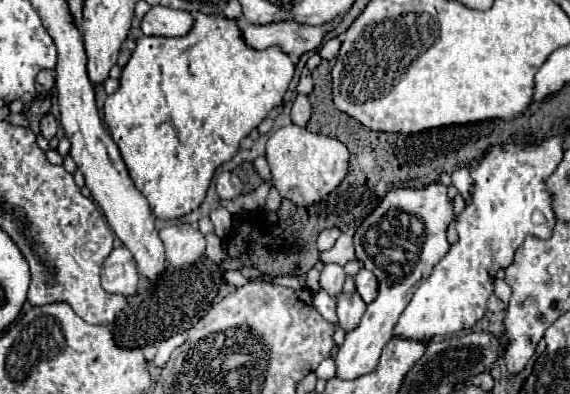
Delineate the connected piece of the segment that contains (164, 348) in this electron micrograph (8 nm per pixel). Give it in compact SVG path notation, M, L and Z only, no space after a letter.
M182 332L161 342L158 346L156 357L154 357L156 365L158 365L158 367L164 367L164 363L169 360L172 351L179 345L182 345L185 340L186 333Z

